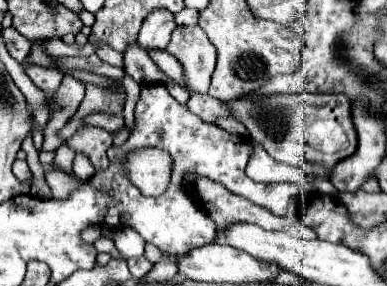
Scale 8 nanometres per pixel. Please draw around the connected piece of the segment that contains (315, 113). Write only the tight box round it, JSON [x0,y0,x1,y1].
[225,93,357,167]

